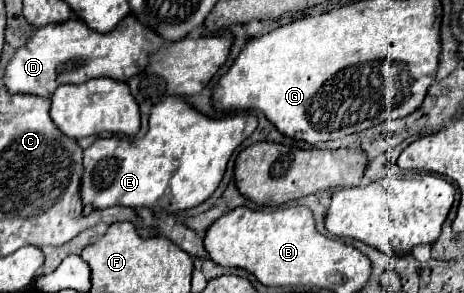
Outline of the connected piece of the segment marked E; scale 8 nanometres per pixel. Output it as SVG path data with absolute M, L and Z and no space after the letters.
M165 98L151 108L149 130L143 138L99 138L83 152L83 178L81 178L81 200L83 206L93 206L95 210L105 210L111 206L131 206L131 208L151 208L155 214L167 212L177 214L181 210L195 208L203 204L219 186L227 162L233 150L257 128L257 118L253 114L229 114L227 118L207 118L193 110L185 100Z

